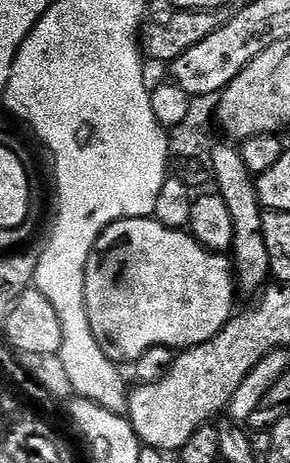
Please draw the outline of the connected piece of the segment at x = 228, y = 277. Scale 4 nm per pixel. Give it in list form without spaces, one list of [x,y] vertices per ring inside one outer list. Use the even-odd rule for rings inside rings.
[[[155,217],[123,218],[107,226],[98,236],[84,269],[86,316],[90,316],[94,340],[117,364],[135,364],[150,348],[166,346],[179,352],[210,340],[233,317],[236,294],[234,266],[225,255],[204,249],[191,233],[166,228]]]

